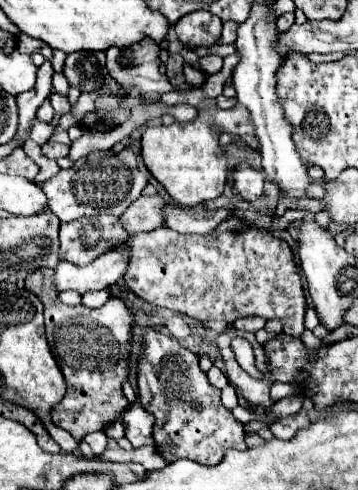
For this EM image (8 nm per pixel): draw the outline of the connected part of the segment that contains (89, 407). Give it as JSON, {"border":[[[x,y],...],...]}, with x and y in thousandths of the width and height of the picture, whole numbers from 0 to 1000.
{"border":[[[115,545],[75,561],[70,586],[98,598],[126,627],[126,684],[148,729],[187,778],[187,806],[142,839],[159,871],[193,880],[209,896],[304,871],[360,827],[344,806],[344,778],[360,769],[360,724],[372,692],[372,639],[332,606],[304,606],[288,627],[193,627],[165,614],[148,549]]]}

